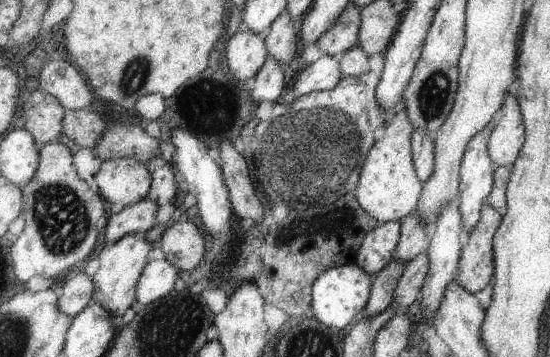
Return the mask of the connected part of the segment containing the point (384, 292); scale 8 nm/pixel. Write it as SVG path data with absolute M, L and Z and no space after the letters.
M391 260L380 273L377 273L373 279L372 297L369 298L369 304L365 314L372 316L387 310L394 302L394 290L397 281L401 278L405 264Z

